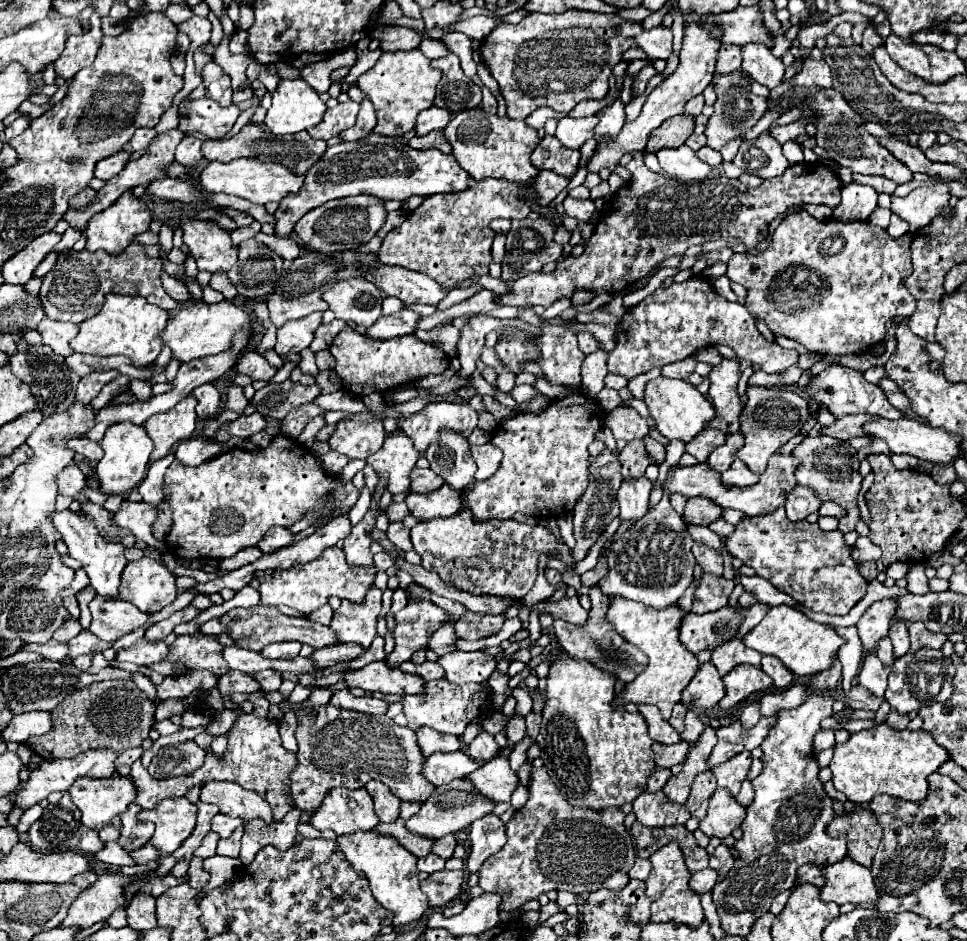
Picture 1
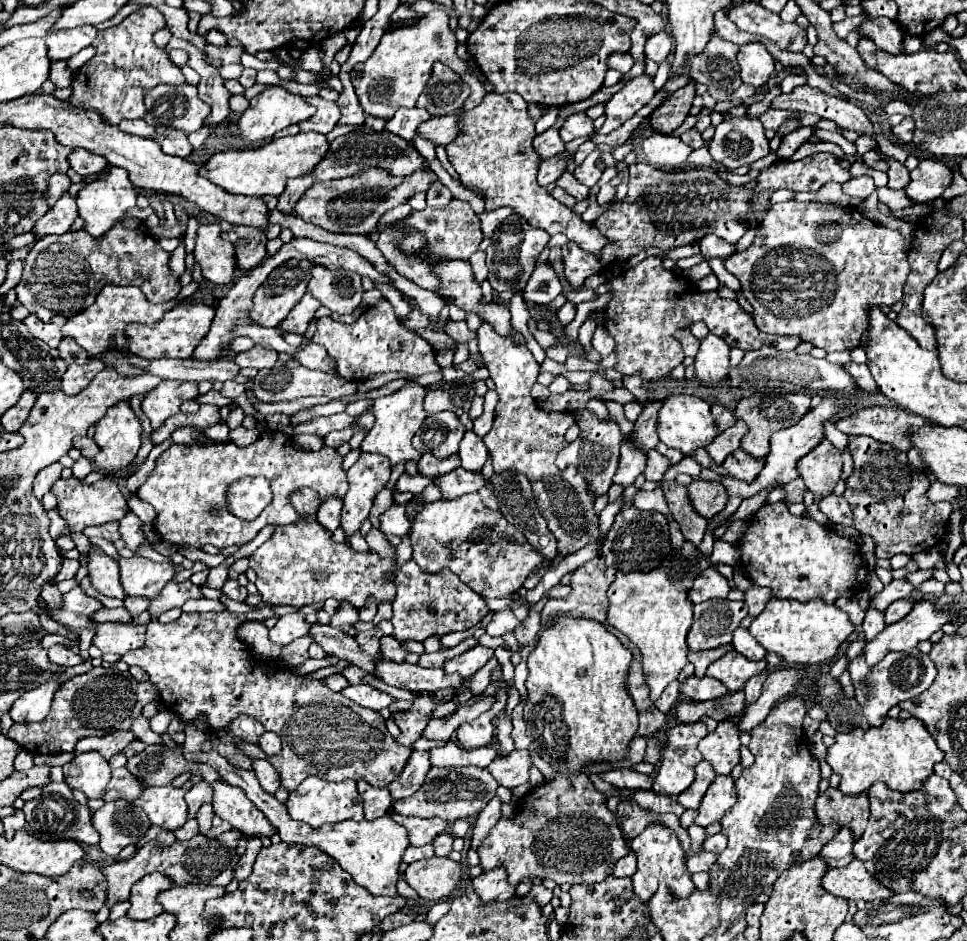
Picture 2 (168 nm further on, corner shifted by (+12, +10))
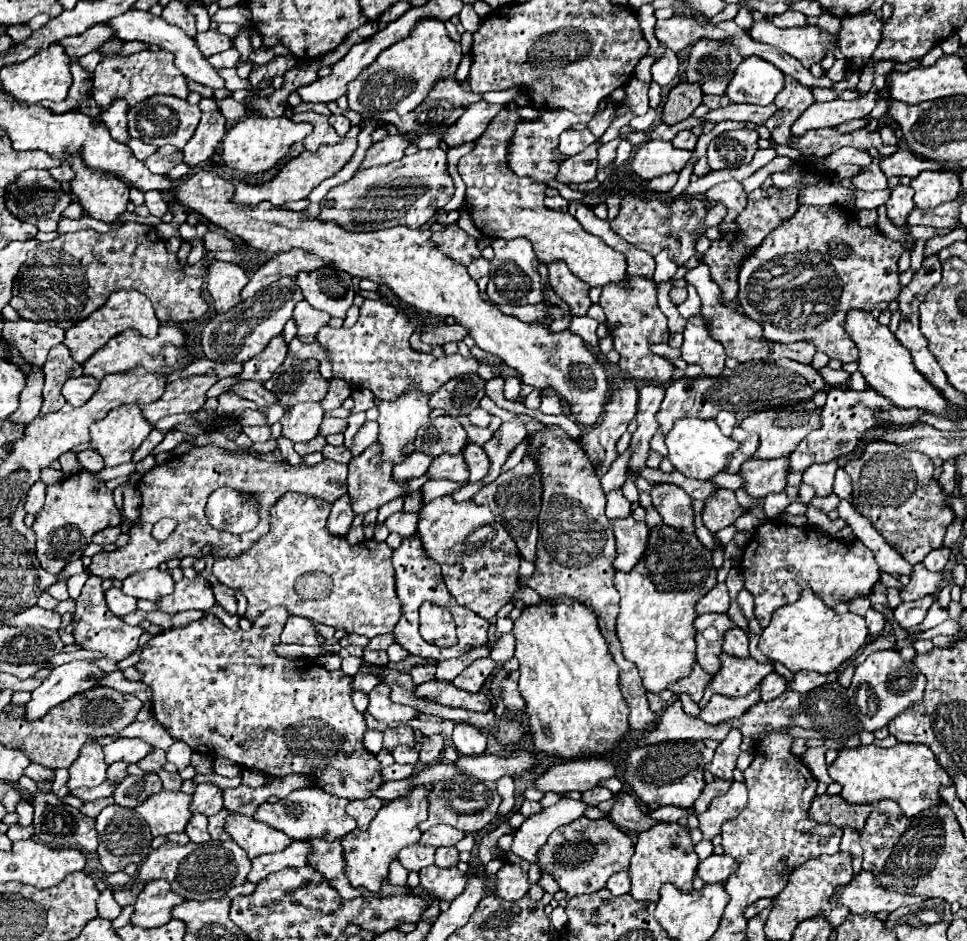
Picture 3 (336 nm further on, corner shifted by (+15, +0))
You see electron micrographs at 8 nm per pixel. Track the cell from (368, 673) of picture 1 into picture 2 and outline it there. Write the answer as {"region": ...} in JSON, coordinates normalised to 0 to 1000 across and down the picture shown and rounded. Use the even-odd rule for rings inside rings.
{"region":[[[389,699],[389,710],[387,710],[387,718],[403,729],[410,731],[420,731],[424,735],[436,735],[436,733],[457,733],[457,731],[476,731],[478,729],[478,721],[474,716],[459,716],[457,710],[436,710],[430,706],[422,706],[422,704],[405,704],[399,699]]]}

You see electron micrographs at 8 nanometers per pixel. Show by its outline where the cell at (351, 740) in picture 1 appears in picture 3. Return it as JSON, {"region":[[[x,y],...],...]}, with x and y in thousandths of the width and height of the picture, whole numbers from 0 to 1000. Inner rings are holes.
{"region":[[[278,646],[276,650],[272,650],[260,665],[257,672],[251,670],[237,670],[235,665],[231,665],[231,661],[220,655],[220,652],[212,652],[208,659],[198,661],[191,667],[177,667],[171,670],[162,676],[158,676],[148,693],[146,693],[146,701],[140,708],[146,716],[148,716],[148,725],[156,731],[158,735],[158,759],[162,763],[162,767],[177,780],[179,786],[187,786],[191,789],[200,799],[208,799],[208,801],[218,801],[218,803],[229,803],[229,806],[237,806],[257,818],[268,818],[276,825],[297,825],[297,823],[313,823],[320,825],[326,835],[330,835],[332,840],[351,846],[351,848],[359,848],[359,850],[369,850],[369,848],[382,848],[386,844],[386,840],[390,840],[394,835],[394,823],[392,823],[392,810],[386,801],[375,797],[373,784],[380,776],[377,772],[377,763],[373,757],[367,755],[365,744],[363,744],[363,718],[357,718],[353,712],[336,712],[334,708],[330,708],[326,701],[297,701],[291,699],[284,693],[284,687],[291,684],[289,674],[293,672],[295,659],[297,659],[297,650],[295,646]]]}

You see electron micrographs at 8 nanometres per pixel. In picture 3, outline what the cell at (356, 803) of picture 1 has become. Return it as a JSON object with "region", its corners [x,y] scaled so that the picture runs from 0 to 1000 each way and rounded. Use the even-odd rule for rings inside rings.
{"region":[[[324,835],[324,837],[305,840],[299,846],[286,850],[284,854],[272,852],[270,857],[266,857],[262,869],[295,884],[303,893],[315,893],[315,891],[324,888],[324,891],[334,891],[338,895],[344,895],[346,891],[355,891],[357,886],[361,886],[363,882],[369,880],[367,871],[357,863],[359,854],[361,854],[361,850],[340,846],[336,840]]]}

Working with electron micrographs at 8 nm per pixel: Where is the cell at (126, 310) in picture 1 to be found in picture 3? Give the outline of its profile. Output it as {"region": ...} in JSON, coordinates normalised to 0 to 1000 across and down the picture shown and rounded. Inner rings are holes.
{"region":[[[125,308],[125,310],[119,310],[113,315],[113,319],[100,329],[96,332],[92,338],[84,340],[82,344],[73,346],[69,353],[67,353],[67,361],[65,366],[71,370],[73,374],[73,380],[78,385],[86,385],[90,380],[94,380],[94,376],[98,372],[102,372],[109,363],[113,363],[117,357],[125,355],[127,351],[133,351],[133,349],[140,349],[144,351],[148,357],[152,359],[158,359],[164,351],[164,340],[160,338],[160,332],[158,332],[158,325],[154,321],[152,315],[148,315],[146,310],[142,308]]]}

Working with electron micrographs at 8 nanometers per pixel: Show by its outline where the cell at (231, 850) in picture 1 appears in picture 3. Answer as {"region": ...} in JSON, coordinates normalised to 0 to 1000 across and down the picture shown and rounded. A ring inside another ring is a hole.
{"region":[[[231,859],[226,865],[222,865],[222,867],[218,867],[216,869],[216,886],[220,888],[220,891],[224,891],[224,893],[235,893],[237,891],[237,886],[235,884],[231,884],[233,882],[233,869],[237,867],[237,861],[235,859]]]}

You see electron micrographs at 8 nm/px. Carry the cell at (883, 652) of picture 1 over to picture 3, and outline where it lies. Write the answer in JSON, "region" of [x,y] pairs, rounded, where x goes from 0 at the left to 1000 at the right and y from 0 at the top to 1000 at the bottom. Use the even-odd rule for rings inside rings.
{"region":[[[899,646],[899,648],[897,648],[895,659],[897,659],[897,667],[899,667],[899,674],[901,674],[901,676],[911,674],[911,670],[915,667],[915,655],[913,655],[911,650],[903,648],[903,646]]]}

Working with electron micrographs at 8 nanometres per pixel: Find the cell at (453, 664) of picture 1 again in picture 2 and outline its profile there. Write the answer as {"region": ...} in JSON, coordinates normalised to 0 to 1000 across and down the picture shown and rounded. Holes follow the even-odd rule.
{"region":[[[490,687],[484,693],[461,701],[459,704],[459,714],[461,716],[476,716],[480,723],[484,723],[496,708],[501,708],[505,704],[505,699],[511,695],[511,691],[503,689],[503,687]]]}

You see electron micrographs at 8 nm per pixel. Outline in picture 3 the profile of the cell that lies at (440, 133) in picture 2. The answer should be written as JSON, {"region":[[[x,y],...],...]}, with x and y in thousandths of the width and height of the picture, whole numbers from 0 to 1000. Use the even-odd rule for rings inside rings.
{"region":[[[502,106],[487,111],[481,121],[473,128],[473,132],[468,132],[460,142],[458,142],[458,151],[464,157],[477,155],[481,151],[489,151],[493,149],[506,134],[506,130],[516,121],[516,117],[522,115],[522,111],[506,111]]]}

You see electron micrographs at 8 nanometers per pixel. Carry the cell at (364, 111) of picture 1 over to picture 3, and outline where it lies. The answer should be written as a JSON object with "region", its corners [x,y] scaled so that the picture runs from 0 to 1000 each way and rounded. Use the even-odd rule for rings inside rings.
{"region":[[[342,123],[340,125],[340,132],[346,136],[346,140],[351,145],[357,145],[361,140],[361,136],[363,136],[363,132],[361,132],[361,128],[357,123]]]}

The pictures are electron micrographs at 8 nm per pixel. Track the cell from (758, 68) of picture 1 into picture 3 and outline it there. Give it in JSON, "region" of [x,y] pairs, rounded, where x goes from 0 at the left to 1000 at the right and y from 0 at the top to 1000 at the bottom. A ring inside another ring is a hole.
{"region":[[[777,60],[762,70],[762,77],[754,87],[750,100],[756,104],[756,108],[793,113],[808,98],[810,83],[810,77],[801,72],[797,66]]]}

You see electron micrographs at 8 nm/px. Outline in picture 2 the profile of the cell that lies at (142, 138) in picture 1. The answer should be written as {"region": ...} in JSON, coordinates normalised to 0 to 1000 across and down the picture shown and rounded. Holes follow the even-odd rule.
{"region":[[[128,128],[122,134],[132,142],[143,142],[143,145],[151,145],[151,147],[161,140],[161,136],[153,134],[149,128]]]}

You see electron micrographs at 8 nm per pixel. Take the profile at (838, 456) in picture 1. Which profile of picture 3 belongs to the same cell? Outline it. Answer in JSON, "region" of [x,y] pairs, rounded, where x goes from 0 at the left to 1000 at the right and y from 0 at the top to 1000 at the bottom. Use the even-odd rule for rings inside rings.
{"region":[[[861,489],[857,493],[839,493],[830,502],[830,512],[839,514],[845,523],[845,527],[857,527],[861,525],[861,508],[868,493]]]}

